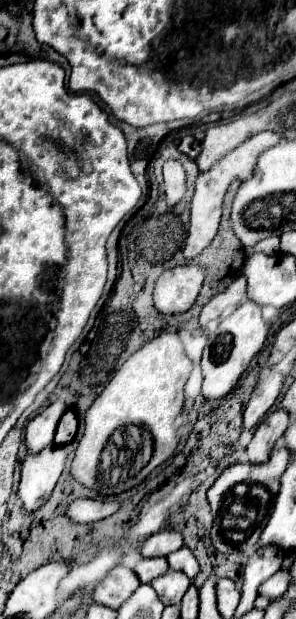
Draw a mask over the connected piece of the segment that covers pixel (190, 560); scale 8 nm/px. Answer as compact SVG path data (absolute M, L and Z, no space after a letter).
M182 546L180 550L168 554L166 560L168 560L168 564L170 564L172 570L184 572L188 578L194 578L198 574L198 562L196 562L194 554L186 546Z

